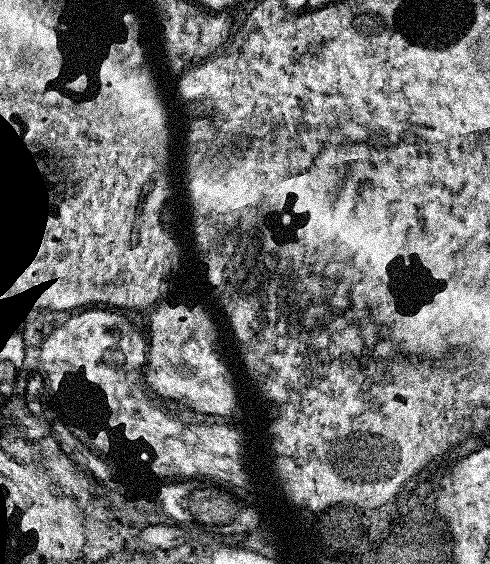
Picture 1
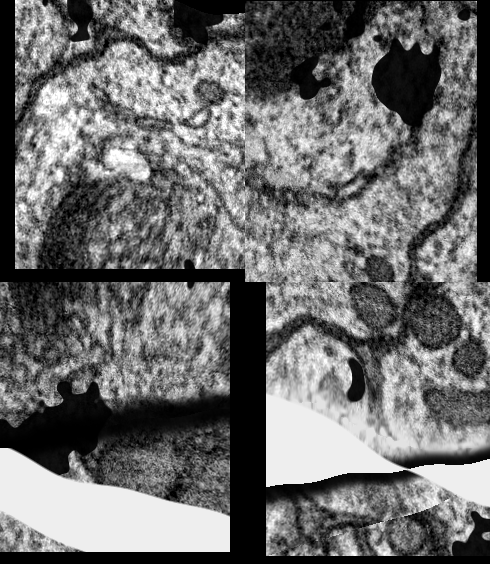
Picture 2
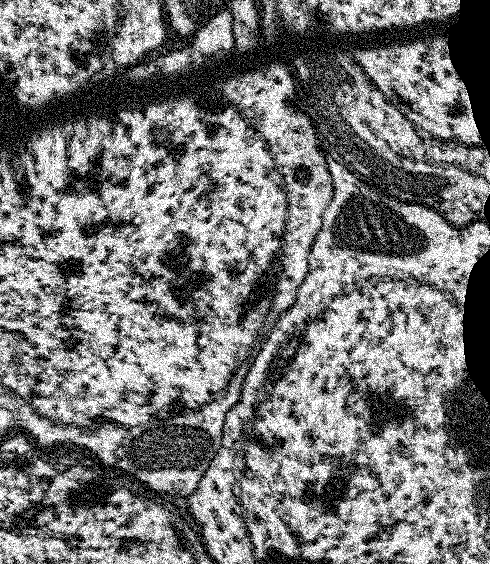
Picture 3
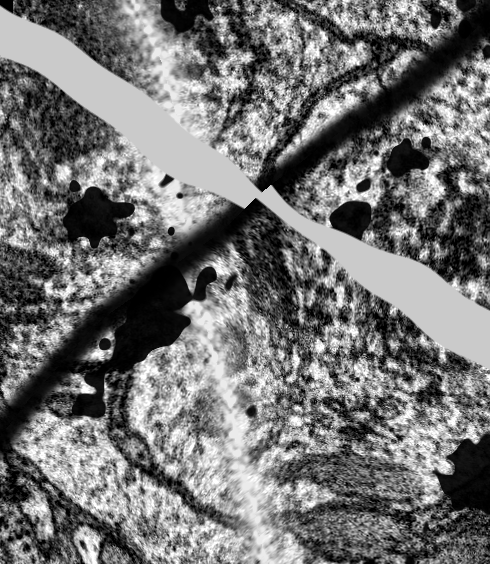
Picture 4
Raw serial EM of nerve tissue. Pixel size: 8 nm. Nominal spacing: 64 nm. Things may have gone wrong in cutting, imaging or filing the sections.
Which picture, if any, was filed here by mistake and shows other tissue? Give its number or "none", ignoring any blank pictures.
3

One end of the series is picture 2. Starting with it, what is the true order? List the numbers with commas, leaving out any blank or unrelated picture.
2, 4, 1

